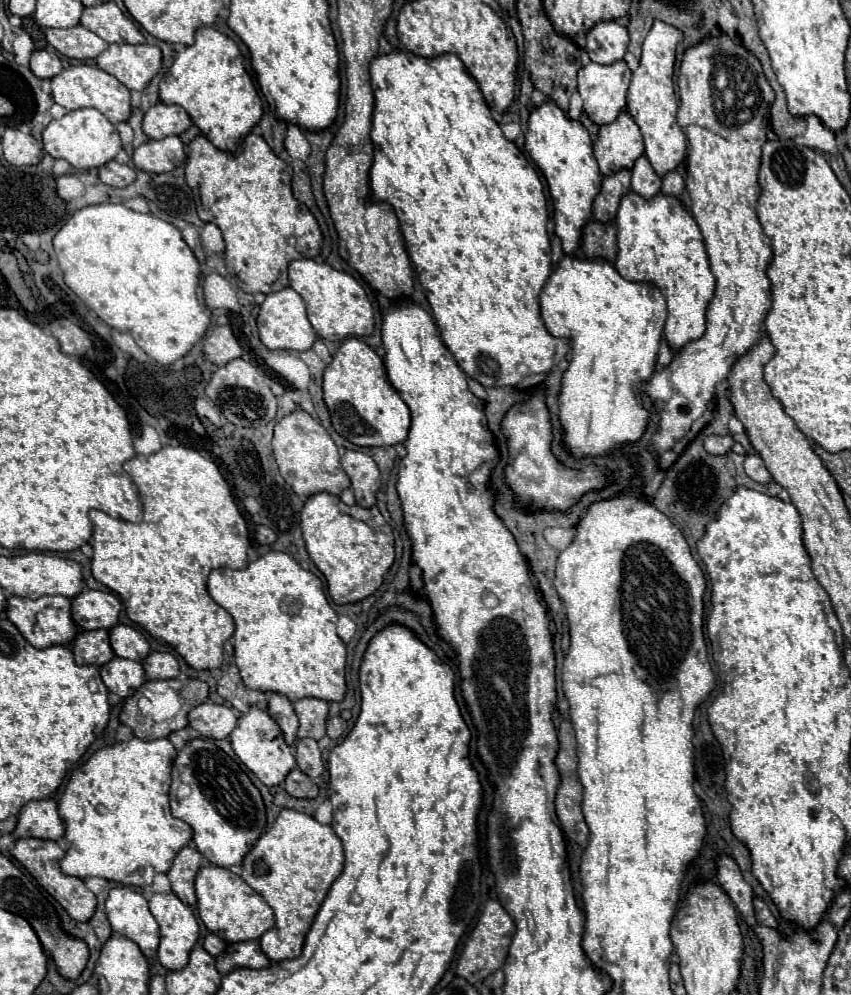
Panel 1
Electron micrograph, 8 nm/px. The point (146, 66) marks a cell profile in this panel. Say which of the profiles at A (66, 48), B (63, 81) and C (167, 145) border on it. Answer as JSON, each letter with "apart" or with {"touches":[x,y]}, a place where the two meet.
{"A":{"touches":[102,50]},"B":{"touches":[114,77]},"C":"apart"}

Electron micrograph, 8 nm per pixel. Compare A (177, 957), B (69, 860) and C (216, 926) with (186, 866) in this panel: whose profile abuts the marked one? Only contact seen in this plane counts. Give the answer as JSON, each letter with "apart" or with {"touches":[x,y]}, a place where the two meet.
{"A":{"touches":[182,900]},"B":{"touches":[175,856]},"C":{"touches":[194,886]}}

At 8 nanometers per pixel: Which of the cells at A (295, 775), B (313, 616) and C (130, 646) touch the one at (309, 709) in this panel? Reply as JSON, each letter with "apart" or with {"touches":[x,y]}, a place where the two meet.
{"A":"apart","B":{"touches":[312,697]},"C":"apart"}

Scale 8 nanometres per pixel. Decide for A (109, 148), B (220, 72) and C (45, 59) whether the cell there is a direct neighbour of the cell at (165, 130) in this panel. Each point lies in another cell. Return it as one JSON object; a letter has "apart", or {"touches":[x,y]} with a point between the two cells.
{"A":"apart","B":{"touches":[180,107]},"C":"apart"}

